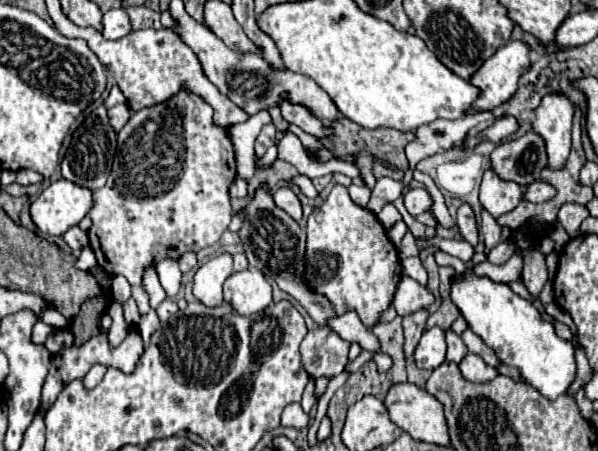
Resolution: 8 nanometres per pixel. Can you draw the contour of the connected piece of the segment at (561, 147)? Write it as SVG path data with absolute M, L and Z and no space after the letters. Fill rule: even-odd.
M548 93L542 97L540 107L534 111L536 119L532 129L544 137L548 151L548 167L564 167L570 153L570 131L574 105L564 93Z

